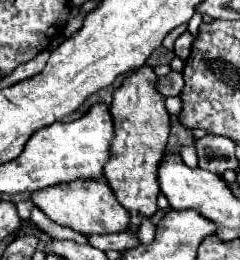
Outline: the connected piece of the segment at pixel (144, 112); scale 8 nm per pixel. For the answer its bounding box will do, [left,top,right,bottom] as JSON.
[105,64,169,216]

